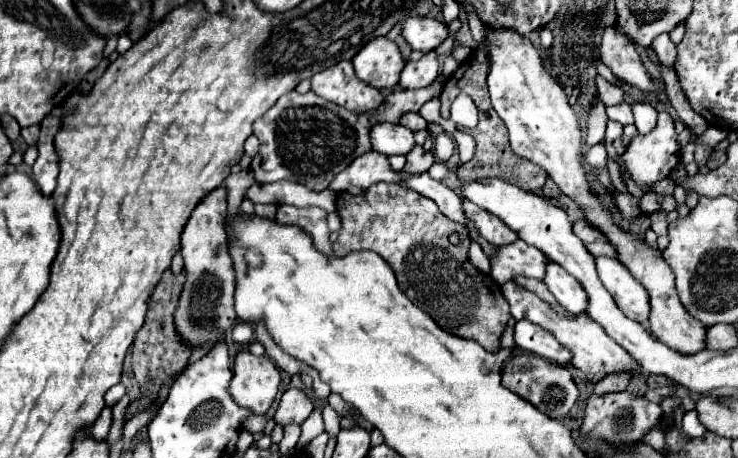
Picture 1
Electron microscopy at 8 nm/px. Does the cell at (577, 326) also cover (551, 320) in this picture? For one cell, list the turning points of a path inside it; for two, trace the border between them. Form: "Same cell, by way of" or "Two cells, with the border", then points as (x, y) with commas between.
Same cell, by way of (563, 326)

